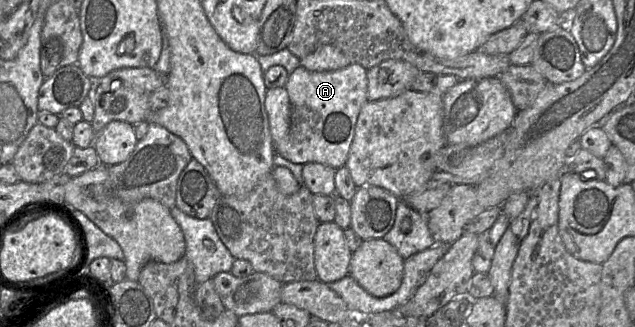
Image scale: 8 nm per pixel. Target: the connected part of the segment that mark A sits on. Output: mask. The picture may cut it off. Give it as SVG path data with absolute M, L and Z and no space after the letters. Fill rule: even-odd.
M356 63L334 71L309 71L299 66L288 75L285 89L290 101L290 124L287 134L277 142L275 153L298 164L316 162L338 169L346 164L356 121L367 100L367 69Z

